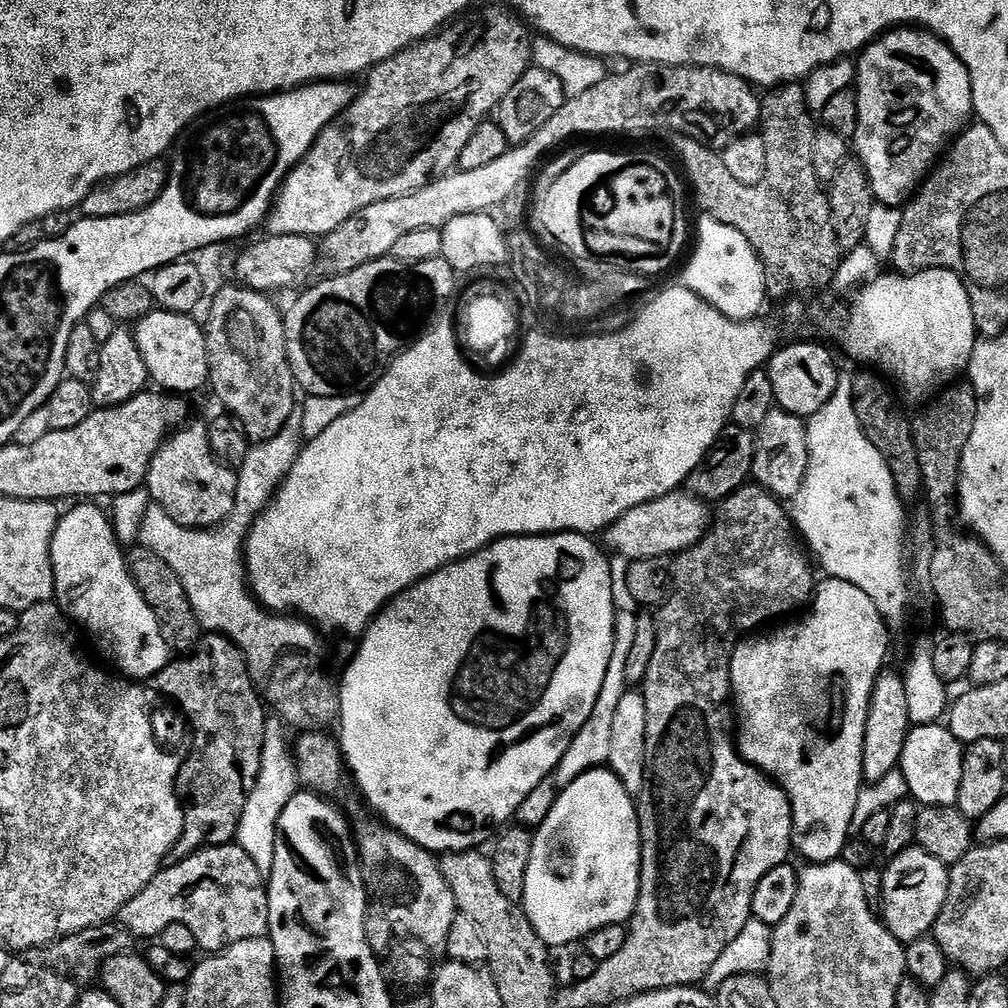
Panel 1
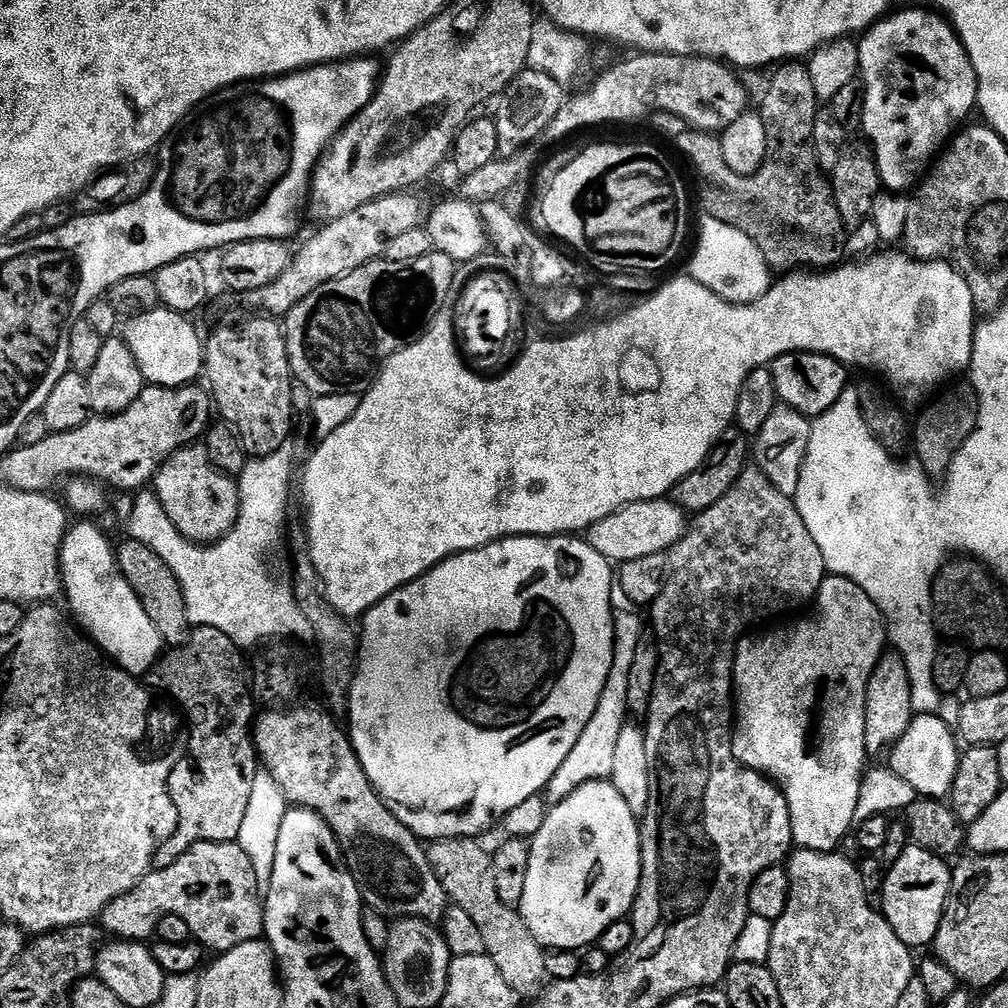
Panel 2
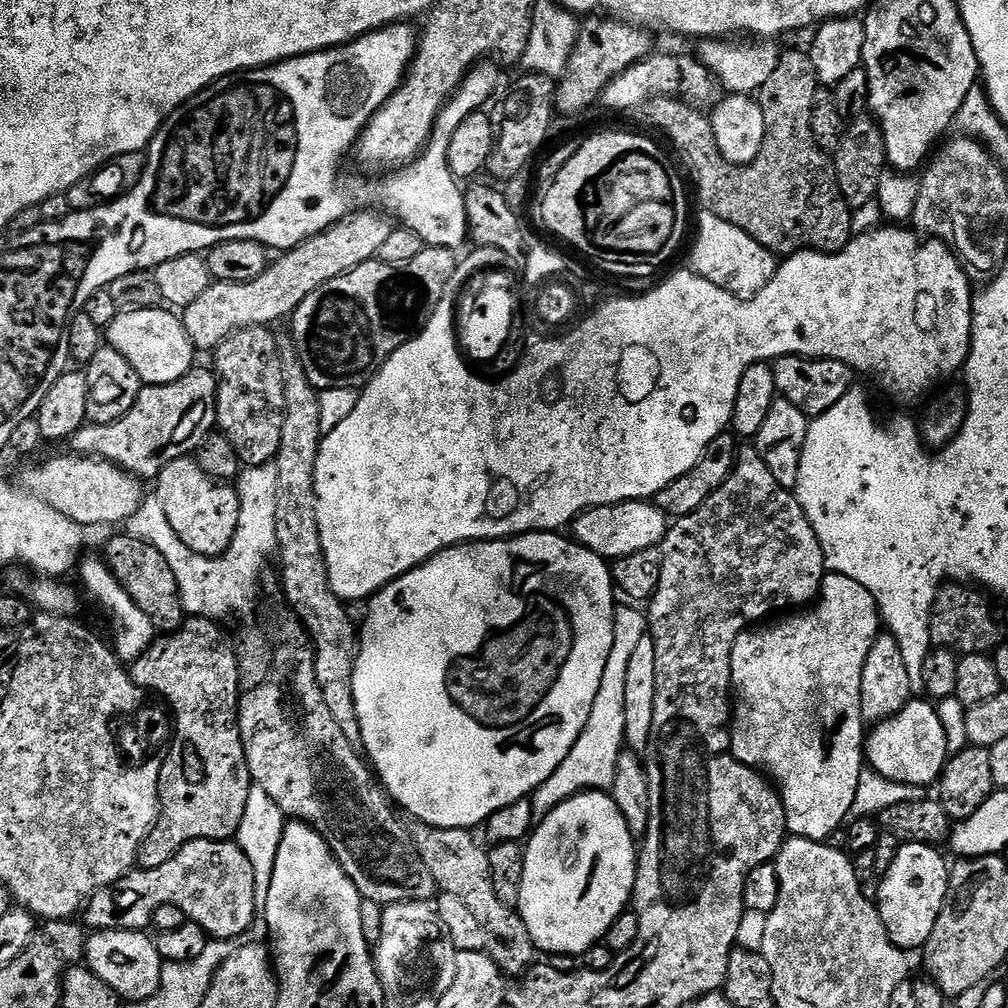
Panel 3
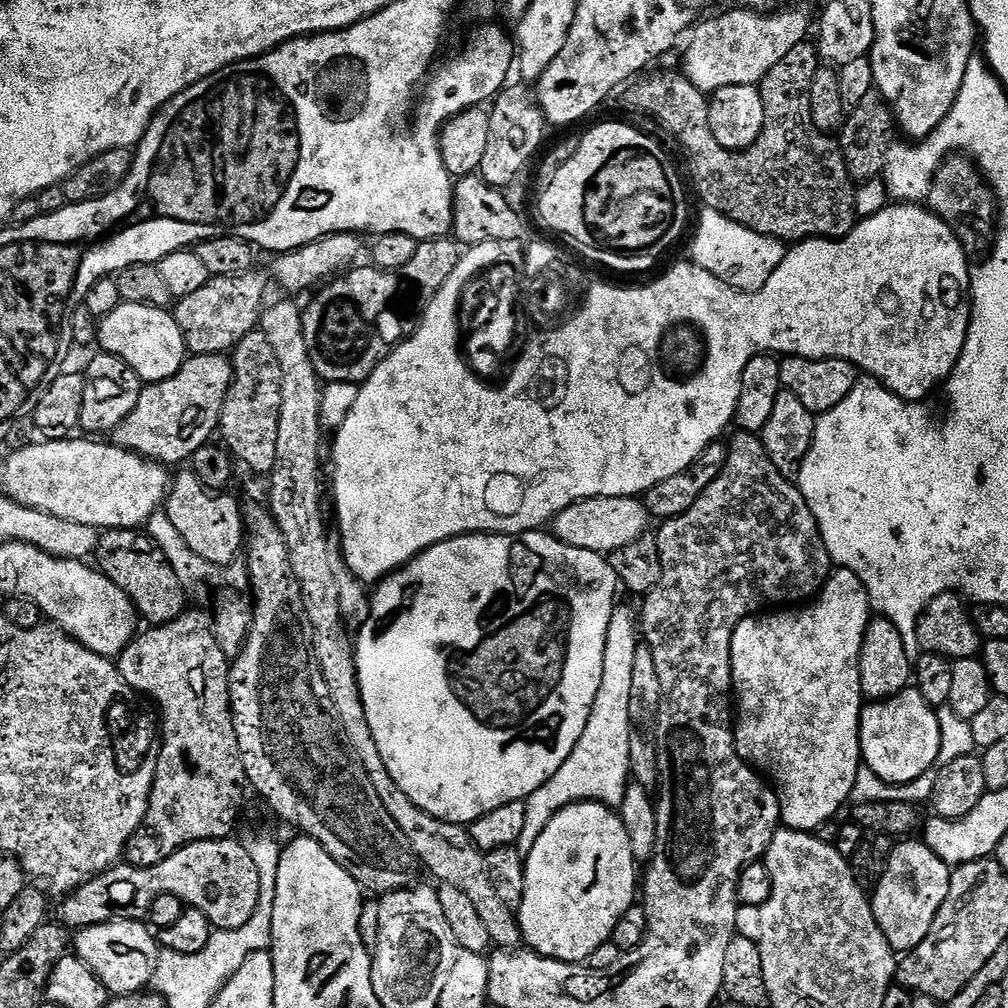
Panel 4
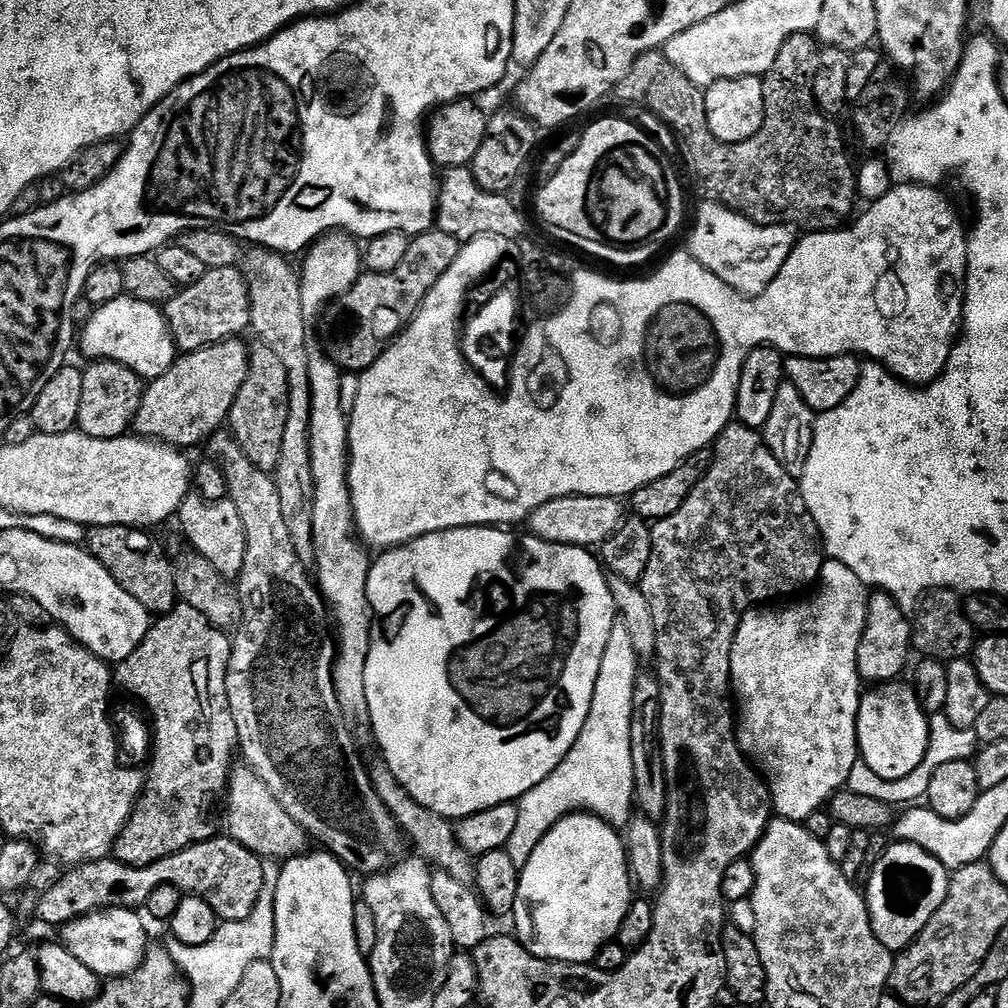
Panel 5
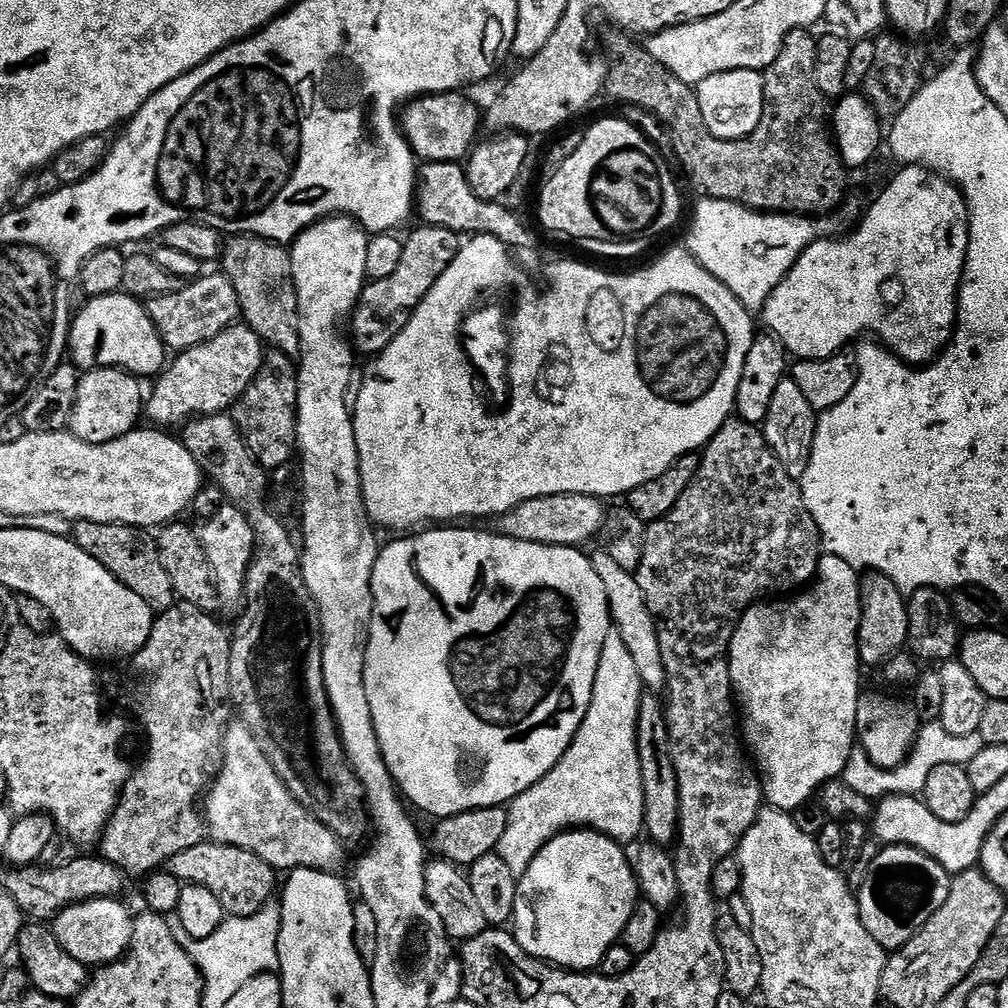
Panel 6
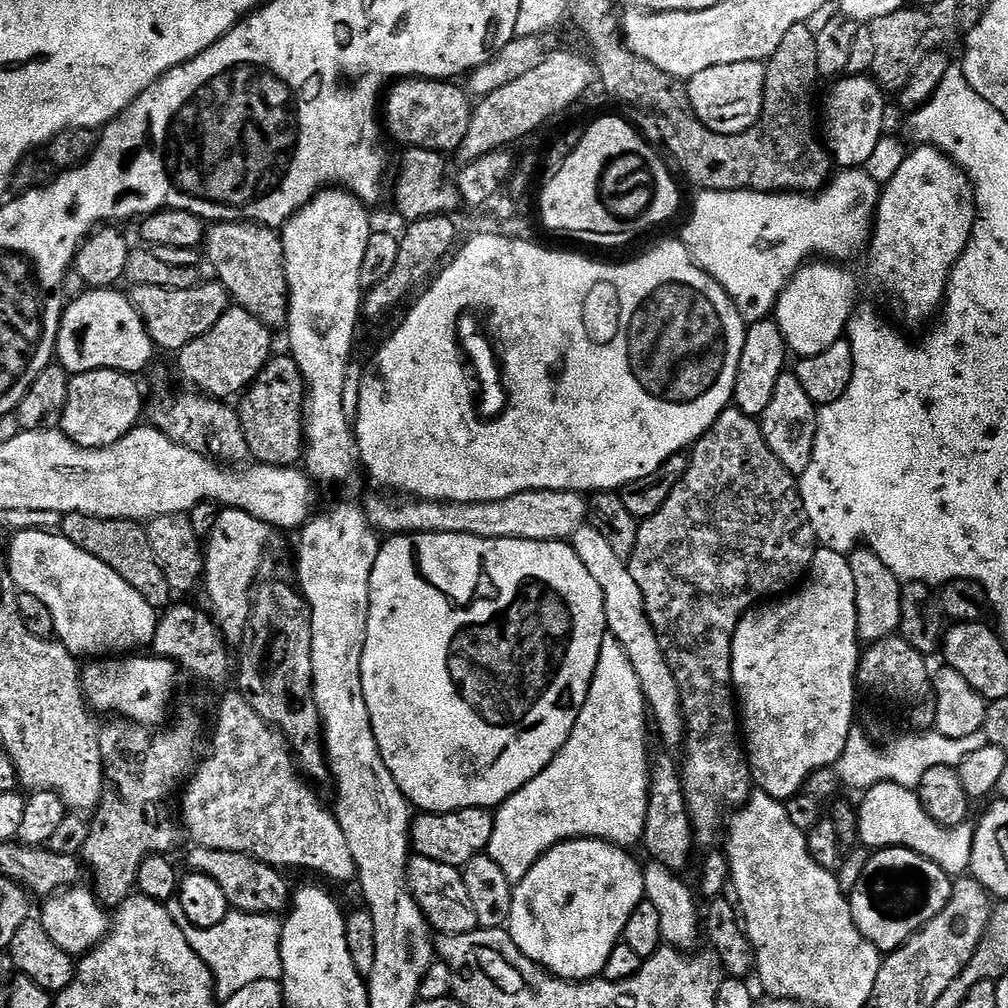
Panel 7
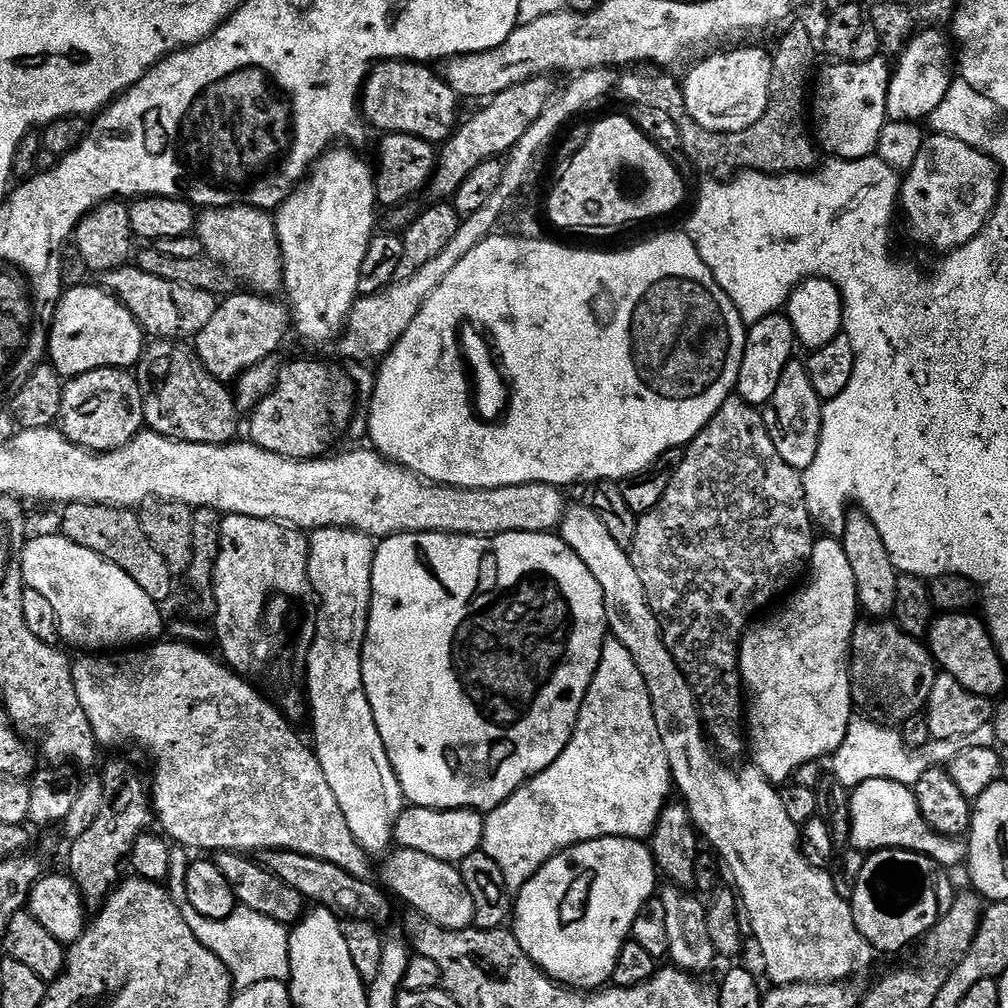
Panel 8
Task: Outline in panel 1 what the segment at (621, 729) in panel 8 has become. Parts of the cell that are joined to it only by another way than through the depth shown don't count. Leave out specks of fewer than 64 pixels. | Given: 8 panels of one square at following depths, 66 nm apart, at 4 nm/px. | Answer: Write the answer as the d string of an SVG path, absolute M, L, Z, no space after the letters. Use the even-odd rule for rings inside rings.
M617 611L616 625L614 626L614 654L610 658L610 666L606 670L606 682L602 682L598 702L594 702L594 710L590 714L590 718L586 718L586 726L582 726L582 730L578 730L578 734L570 742L566 754L562 754L562 762L558 762L554 773L557 789L568 789L572 784L577 783L581 776L587 776L592 769L608 763L614 713L622 694L629 687L626 682L626 657L630 655L630 646L634 643L637 619L637 613Z

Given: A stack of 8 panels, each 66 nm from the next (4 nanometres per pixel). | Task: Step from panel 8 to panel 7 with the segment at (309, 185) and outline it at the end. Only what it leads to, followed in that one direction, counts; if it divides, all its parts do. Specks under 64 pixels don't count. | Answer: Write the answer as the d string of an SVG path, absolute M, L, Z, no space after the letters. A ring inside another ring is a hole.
M329 186L317 192L305 208L291 216L282 229L286 282L288 283L287 351L294 358L298 370L304 375L304 439L306 447L303 467L313 481L340 484L358 468L358 449L354 439L354 424L350 412L344 409L344 391L348 388L348 363L352 360L352 343L356 340L356 327L362 321L362 257L374 231L369 209L364 201L339 186Z

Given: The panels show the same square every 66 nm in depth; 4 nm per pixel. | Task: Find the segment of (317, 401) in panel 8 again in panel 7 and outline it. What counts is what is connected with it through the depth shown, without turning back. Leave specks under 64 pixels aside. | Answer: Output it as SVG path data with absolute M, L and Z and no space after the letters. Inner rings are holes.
M276 354L269 359L268 365L257 374L254 383L243 393L242 399L239 401L241 404L238 404L242 434L246 434L249 457L261 464L279 468L295 465L303 457L306 447L304 439L304 398L306 395L304 375L300 373L290 354L283 355Z

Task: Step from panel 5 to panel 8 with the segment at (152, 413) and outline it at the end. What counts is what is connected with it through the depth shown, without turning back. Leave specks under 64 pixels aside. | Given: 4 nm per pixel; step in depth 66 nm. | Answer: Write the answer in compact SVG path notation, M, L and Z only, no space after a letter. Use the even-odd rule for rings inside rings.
M248 290L238 292L219 301L206 330L194 337L196 357L204 369L221 382L235 381L243 372L250 370L250 366L273 359L288 332L290 336L290 308L287 303L279 304L276 298L253 294Z

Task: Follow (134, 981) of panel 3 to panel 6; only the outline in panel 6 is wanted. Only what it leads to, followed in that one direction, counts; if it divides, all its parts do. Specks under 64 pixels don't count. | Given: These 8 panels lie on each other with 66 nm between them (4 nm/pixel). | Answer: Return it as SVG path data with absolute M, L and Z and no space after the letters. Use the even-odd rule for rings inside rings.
M119 899L83 900L81 904L71 904L66 910L57 914L51 921L52 933L58 938L62 950L78 962L89 966L103 966L121 960L132 946L133 913L128 913Z

